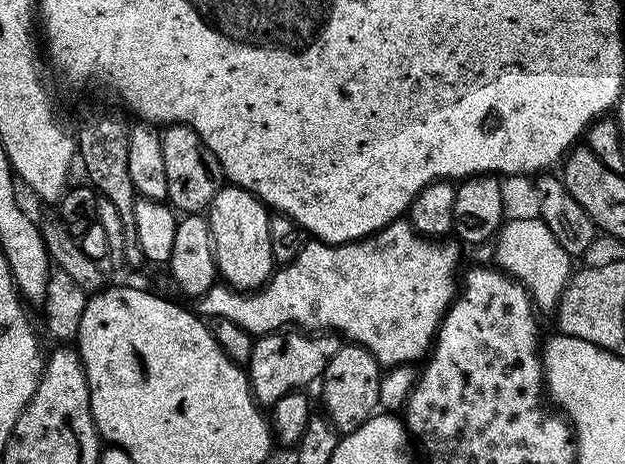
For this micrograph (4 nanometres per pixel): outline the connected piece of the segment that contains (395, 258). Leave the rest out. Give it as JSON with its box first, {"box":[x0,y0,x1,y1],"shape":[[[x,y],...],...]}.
{"box":[195,220,461,368],"shape":[[[408,220],[387,224],[358,242],[330,244],[309,240],[306,246],[304,243],[298,249],[292,260],[274,269],[273,277],[263,288],[246,292],[235,290],[228,284],[214,284],[196,299],[195,310],[209,320],[235,320],[239,328],[254,336],[275,334],[286,328],[302,332],[332,332],[346,343],[365,348],[382,368],[417,364],[428,355],[441,318],[449,311],[449,305],[459,290],[457,265],[461,262],[461,254],[457,251],[458,243],[449,241],[418,234]]]}

